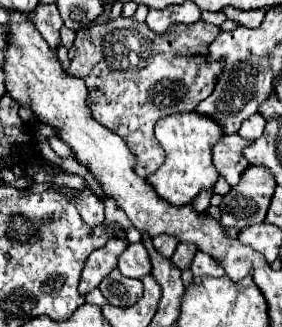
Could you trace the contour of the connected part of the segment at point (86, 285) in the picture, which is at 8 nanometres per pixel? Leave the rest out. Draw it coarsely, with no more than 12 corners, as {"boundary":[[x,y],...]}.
{"boundary":[[110,238],[94,250],[82,270],[78,292],[94,290],[128,244]]}

